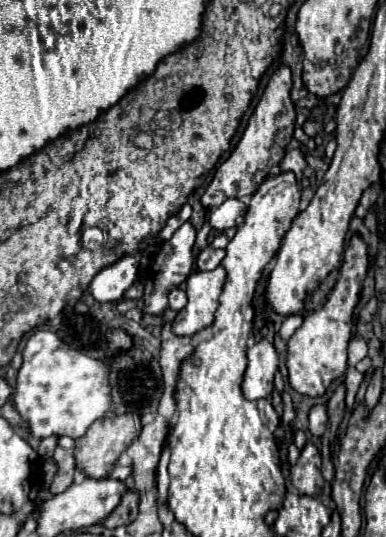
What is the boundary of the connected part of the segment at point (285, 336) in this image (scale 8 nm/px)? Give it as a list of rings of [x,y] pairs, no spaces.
[[[285,318],[285,322],[281,324],[281,330],[279,330],[279,336],[281,340],[289,340],[291,334],[301,326],[301,318]]]

